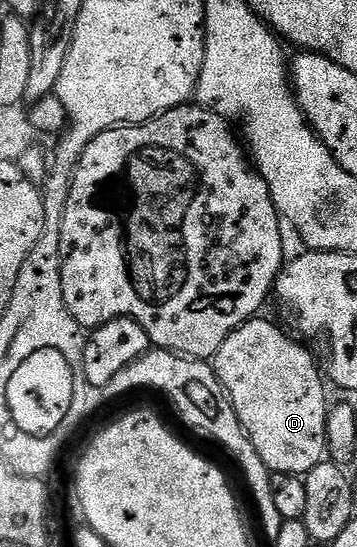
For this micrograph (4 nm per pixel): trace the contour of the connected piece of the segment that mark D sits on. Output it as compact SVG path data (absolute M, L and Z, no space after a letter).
M255 317L248 320L244 326L237 327L226 338L224 345L220 345L212 360L212 366L236 409L236 417L240 417L240 425L248 433L252 445L256 445L256 453L260 453L260 461L264 461L264 465L271 473L278 474L279 471L279 476L304 477L328 455L326 449L327 384L324 382L323 372L322 375L318 372L318 363L310 356L309 349L301 347L297 343L299 340L293 334L285 335L276 324L262 318Z

